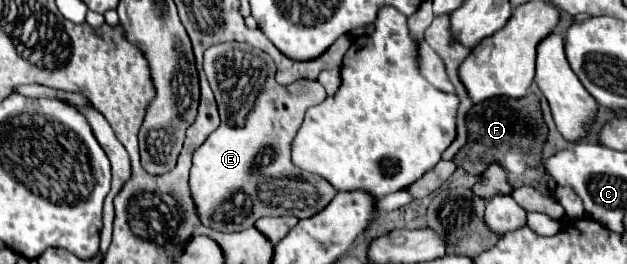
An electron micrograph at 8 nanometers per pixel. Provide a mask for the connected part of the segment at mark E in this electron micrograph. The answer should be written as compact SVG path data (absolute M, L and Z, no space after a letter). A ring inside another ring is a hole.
M214 45L206 51L206 75L208 81L212 81L222 125L193 154L189 187L198 205L202 225L220 231L242 231L266 215L294 215L306 219L320 213L334 199L338 189L324 177L298 169L290 161L290 145L304 121L306 109L322 103L326 99L326 89L310 79L298 79L286 87L278 85L274 79L276 65L268 53L262 53L260 49L230 49L230 45Z

